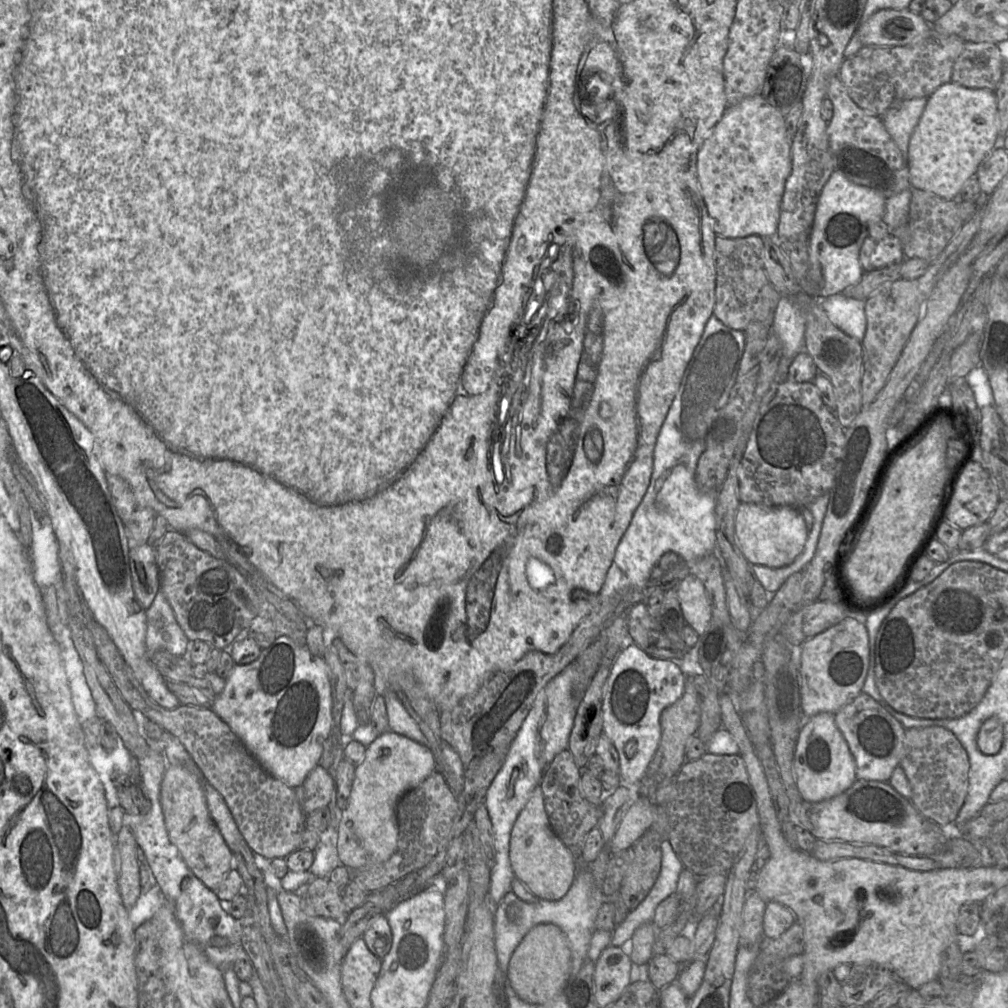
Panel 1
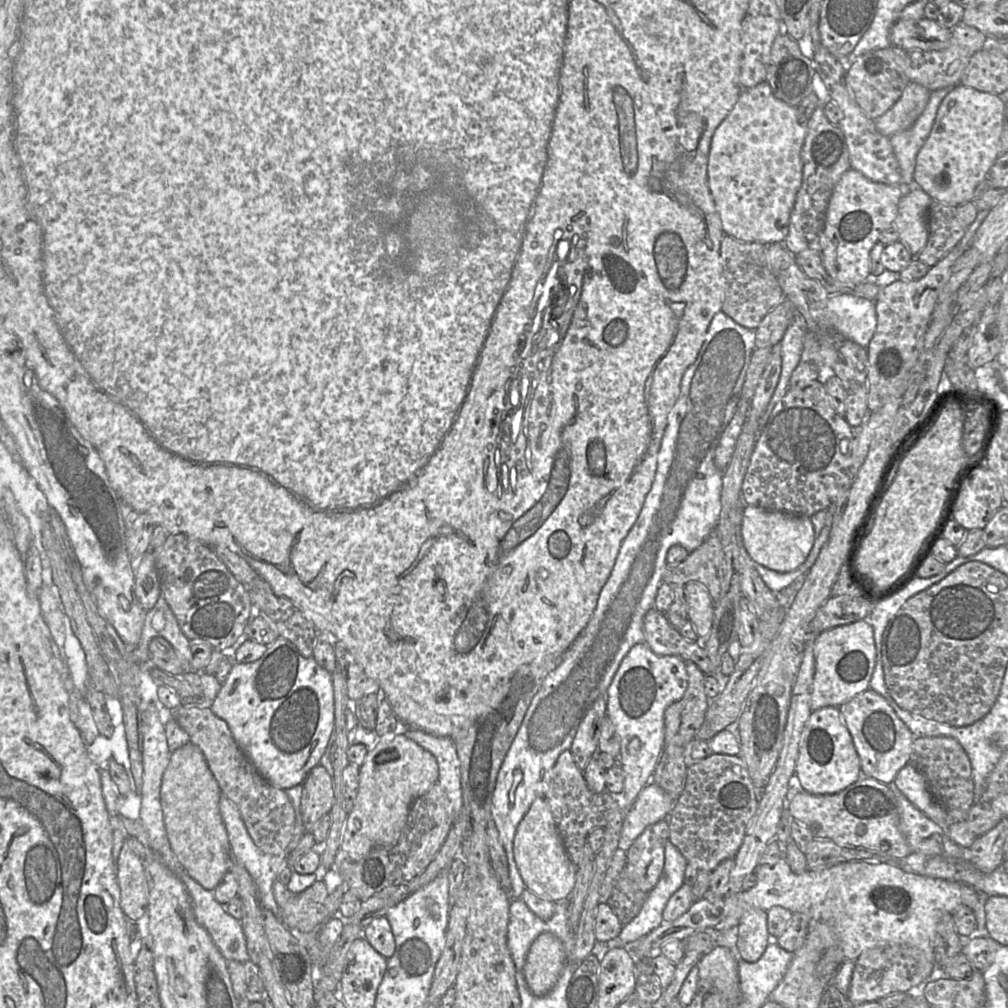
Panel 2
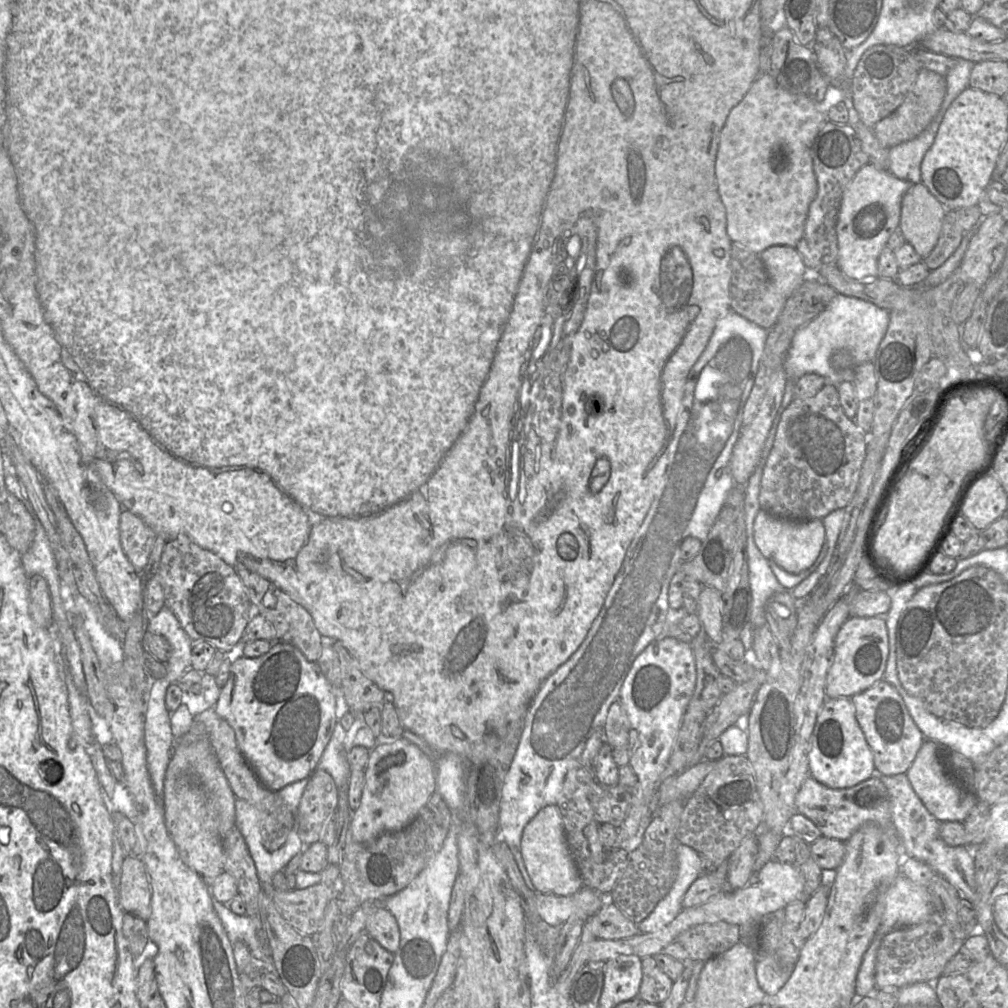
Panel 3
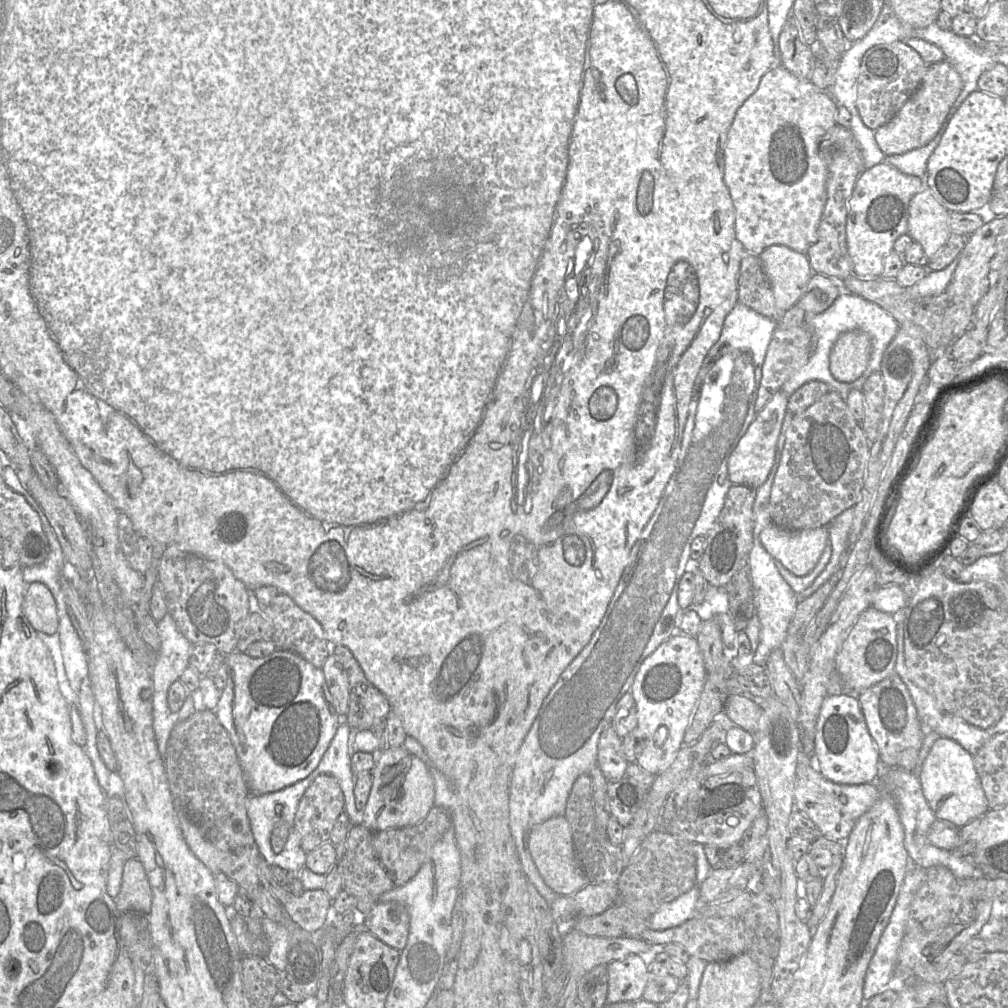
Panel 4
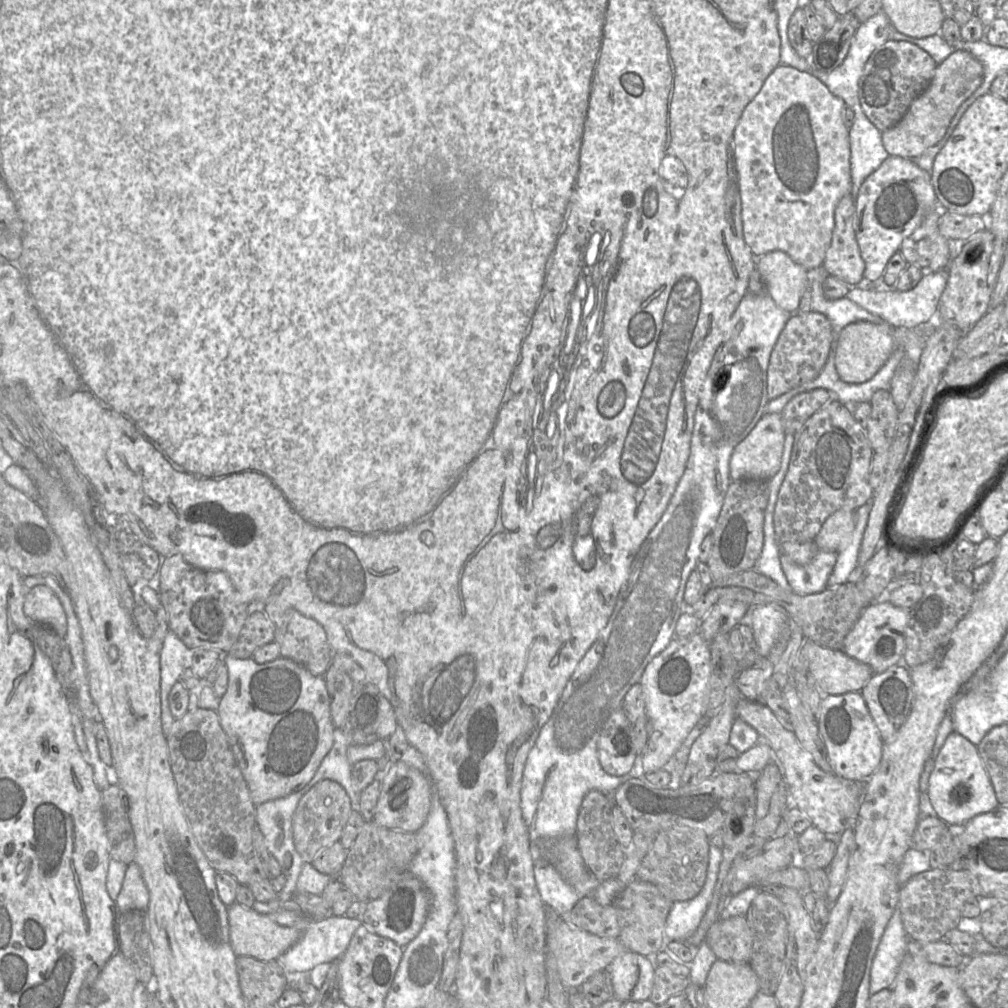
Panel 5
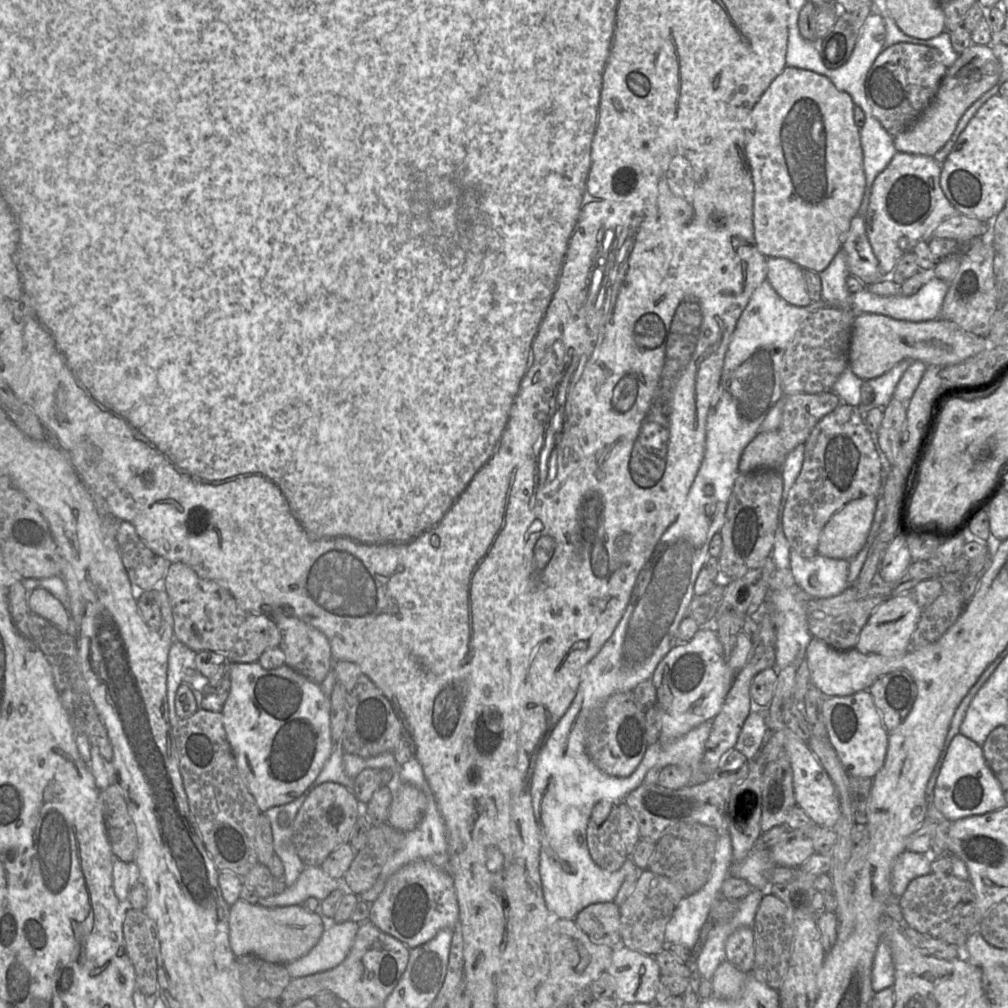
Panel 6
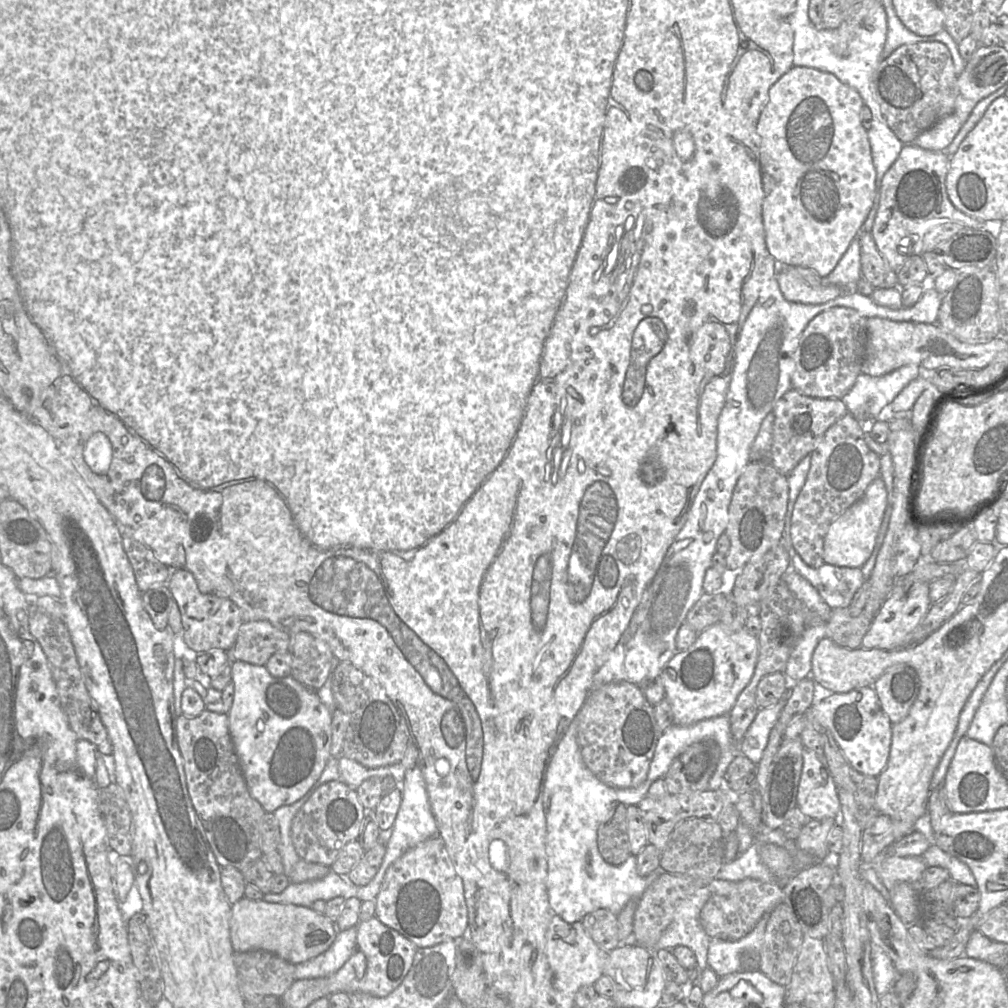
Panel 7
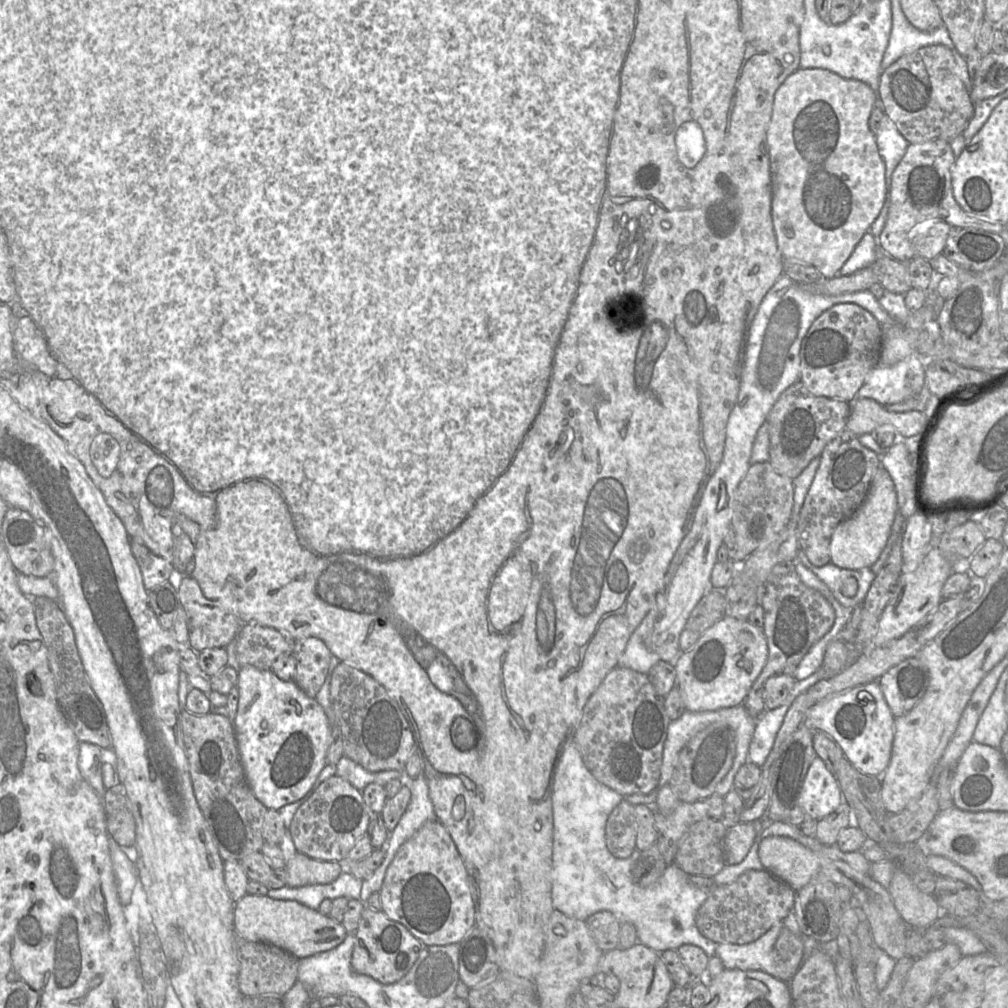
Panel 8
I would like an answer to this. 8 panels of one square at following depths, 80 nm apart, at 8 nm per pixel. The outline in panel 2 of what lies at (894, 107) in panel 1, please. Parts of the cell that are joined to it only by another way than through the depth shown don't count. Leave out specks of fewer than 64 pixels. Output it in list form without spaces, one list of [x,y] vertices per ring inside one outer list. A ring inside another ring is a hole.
[[[945,87],[932,91],[926,108],[915,123],[909,129],[890,137],[890,142],[900,168],[900,186],[914,186],[913,175],[917,154],[931,132],[939,105],[951,88]]]

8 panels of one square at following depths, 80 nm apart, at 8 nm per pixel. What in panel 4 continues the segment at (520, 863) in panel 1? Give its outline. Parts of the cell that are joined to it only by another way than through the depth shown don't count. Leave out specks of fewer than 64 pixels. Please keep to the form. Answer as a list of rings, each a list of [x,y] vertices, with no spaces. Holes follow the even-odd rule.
[[[554,816],[536,825],[529,833],[527,846],[542,879],[558,896],[572,895],[589,884],[576,855],[571,827],[565,816]]]

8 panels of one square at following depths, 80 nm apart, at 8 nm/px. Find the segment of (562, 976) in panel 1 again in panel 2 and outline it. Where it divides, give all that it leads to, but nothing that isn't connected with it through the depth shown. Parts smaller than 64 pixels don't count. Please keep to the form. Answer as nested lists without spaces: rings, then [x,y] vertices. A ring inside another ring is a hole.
[[[544,932],[532,943],[526,956],[523,974],[529,990],[544,996],[557,982],[567,954],[563,943],[555,935]]]

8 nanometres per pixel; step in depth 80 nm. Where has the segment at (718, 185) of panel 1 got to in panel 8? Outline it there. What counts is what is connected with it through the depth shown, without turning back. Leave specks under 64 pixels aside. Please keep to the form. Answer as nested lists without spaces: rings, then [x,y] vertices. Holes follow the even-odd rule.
[[[799,68],[790,74],[777,89],[766,140],[769,149],[771,171],[771,216],[777,247],[784,260],[796,260],[815,267],[824,278],[833,278],[852,254],[856,245],[869,231],[887,201],[888,187],[885,176],[885,163],[879,154],[875,134],[869,127],[869,118],[878,98],[877,93],[866,83],[844,78],[832,71],[821,68]]]

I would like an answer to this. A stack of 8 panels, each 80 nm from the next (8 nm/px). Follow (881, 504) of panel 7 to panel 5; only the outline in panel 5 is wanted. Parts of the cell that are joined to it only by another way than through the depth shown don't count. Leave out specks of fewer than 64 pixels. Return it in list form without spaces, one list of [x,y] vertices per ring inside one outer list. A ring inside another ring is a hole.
[[[840,509],[823,524],[815,538],[819,551],[838,554],[849,545],[855,529],[855,509]]]

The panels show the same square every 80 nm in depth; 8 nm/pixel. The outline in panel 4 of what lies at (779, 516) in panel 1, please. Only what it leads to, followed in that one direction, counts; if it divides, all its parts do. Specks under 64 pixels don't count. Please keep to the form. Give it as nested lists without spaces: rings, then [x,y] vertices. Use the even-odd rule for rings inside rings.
[[[772,523],[761,531],[760,541],[792,574],[804,576],[814,568],[828,544],[828,532],[826,527],[790,531]]]

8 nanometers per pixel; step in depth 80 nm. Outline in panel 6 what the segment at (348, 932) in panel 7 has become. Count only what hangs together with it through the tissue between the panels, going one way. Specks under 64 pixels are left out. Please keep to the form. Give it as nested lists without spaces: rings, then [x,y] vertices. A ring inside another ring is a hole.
[[[327,920],[318,943],[306,955],[286,965],[292,979],[324,972],[338,966],[347,957],[359,925],[352,920],[342,923]]]

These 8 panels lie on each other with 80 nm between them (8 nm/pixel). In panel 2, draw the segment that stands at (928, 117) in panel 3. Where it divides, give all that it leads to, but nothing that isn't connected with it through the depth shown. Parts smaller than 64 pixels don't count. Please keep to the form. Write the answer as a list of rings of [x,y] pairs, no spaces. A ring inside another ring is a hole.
[[[910,82],[898,101],[875,121],[877,130],[884,136],[909,129],[927,106],[931,92],[924,86]]]

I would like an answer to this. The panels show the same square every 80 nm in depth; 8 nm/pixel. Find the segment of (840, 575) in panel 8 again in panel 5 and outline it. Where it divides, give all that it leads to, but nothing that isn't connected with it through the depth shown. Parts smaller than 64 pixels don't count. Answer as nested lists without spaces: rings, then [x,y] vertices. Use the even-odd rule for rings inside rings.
[[[818,551],[807,565],[800,566],[788,556],[781,555],[781,565],[786,579],[792,591],[801,596],[820,593],[828,588],[828,579],[836,560],[836,553]]]

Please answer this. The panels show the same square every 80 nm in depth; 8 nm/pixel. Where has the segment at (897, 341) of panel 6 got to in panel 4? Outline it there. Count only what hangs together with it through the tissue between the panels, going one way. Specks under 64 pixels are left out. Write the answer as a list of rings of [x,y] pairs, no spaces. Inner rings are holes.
[[[860,330],[842,333],[833,345],[829,366],[835,379],[851,383],[864,375],[872,352],[870,336]]]

